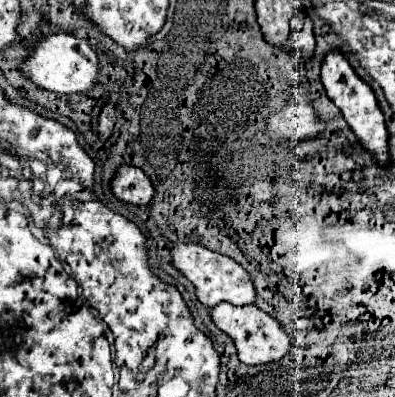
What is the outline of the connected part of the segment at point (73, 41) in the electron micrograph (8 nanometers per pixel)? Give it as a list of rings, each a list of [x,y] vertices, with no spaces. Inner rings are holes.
[[[58,33],[36,43],[32,55],[26,59],[22,73],[30,77],[38,87],[54,91],[54,93],[86,93],[96,85],[98,79],[98,57],[90,47],[88,39]]]

